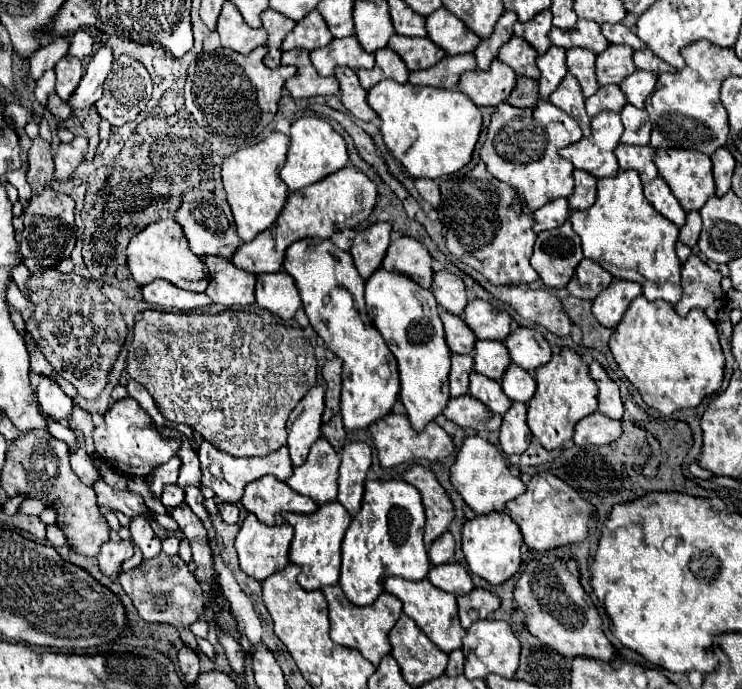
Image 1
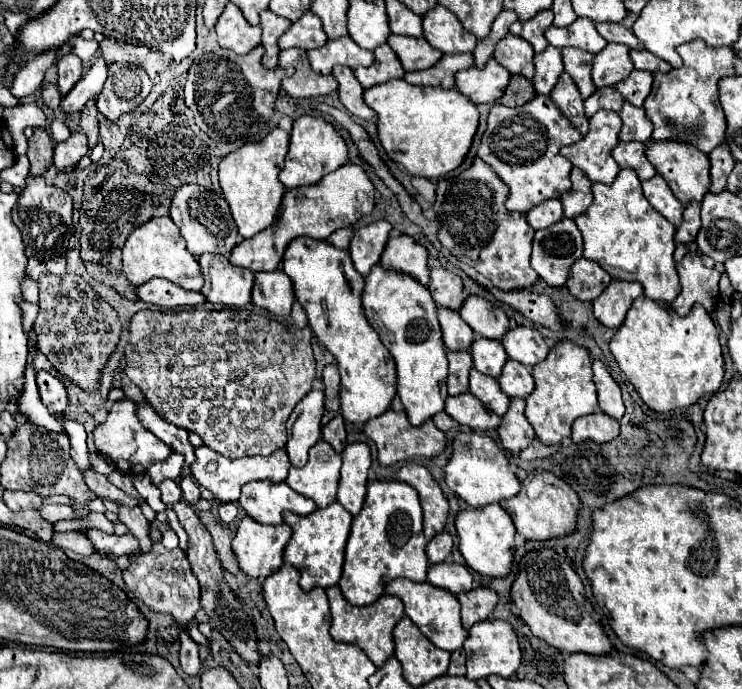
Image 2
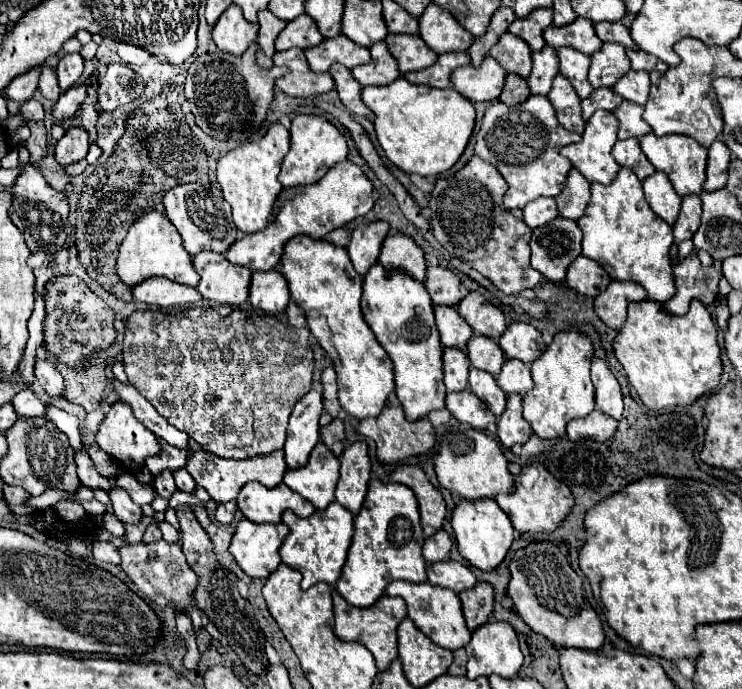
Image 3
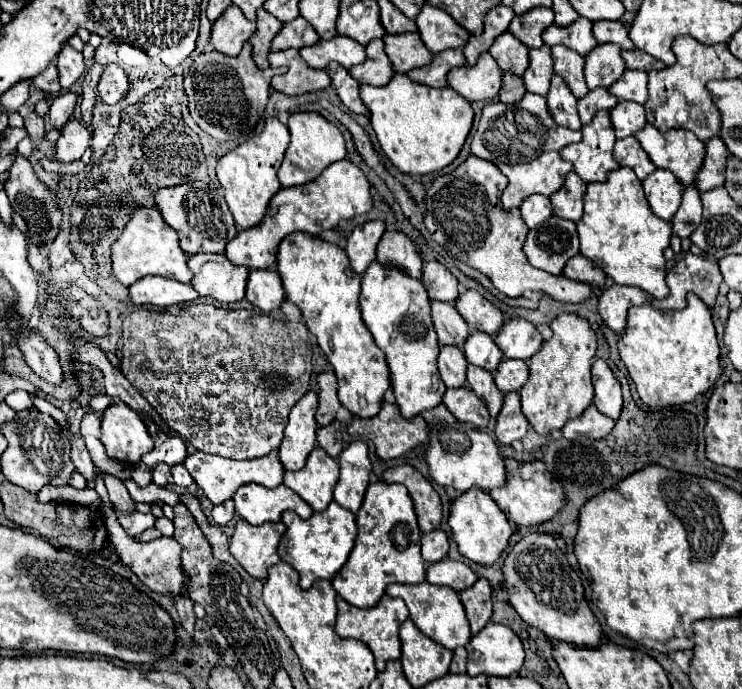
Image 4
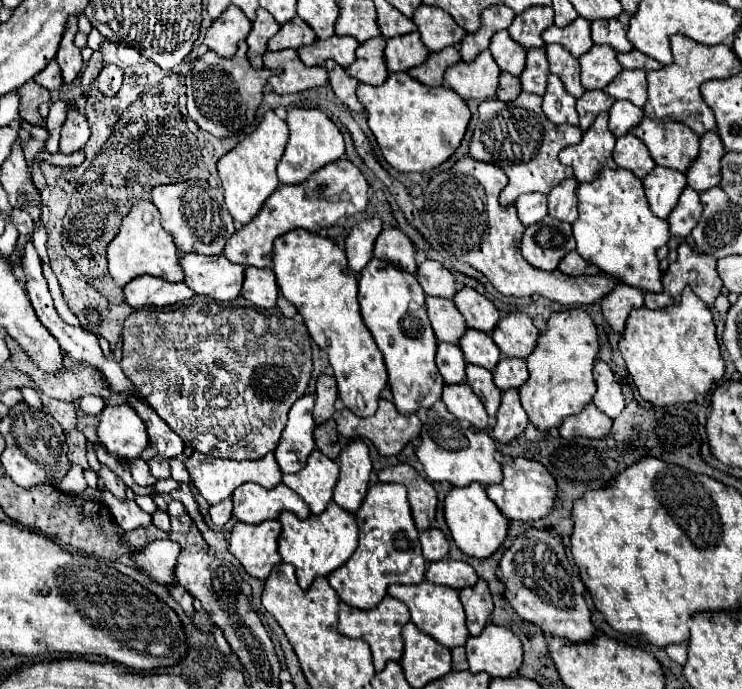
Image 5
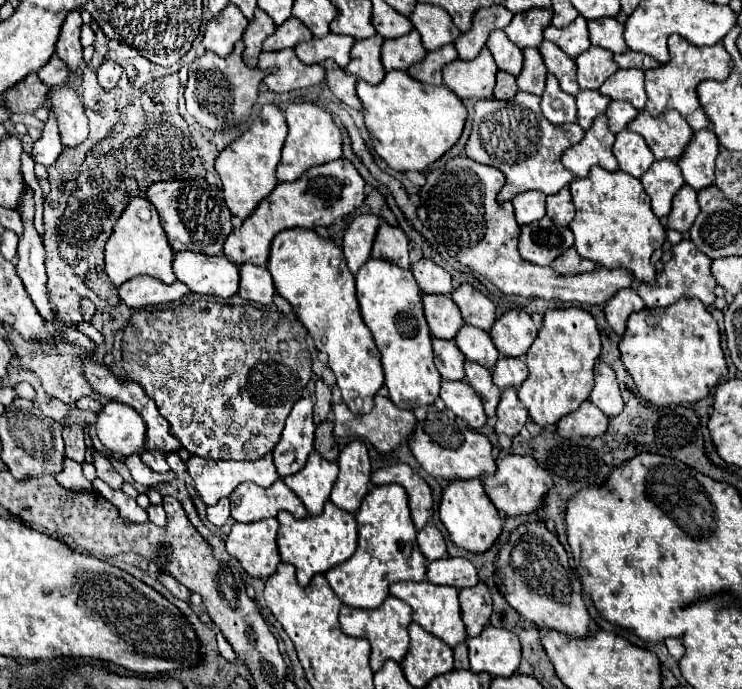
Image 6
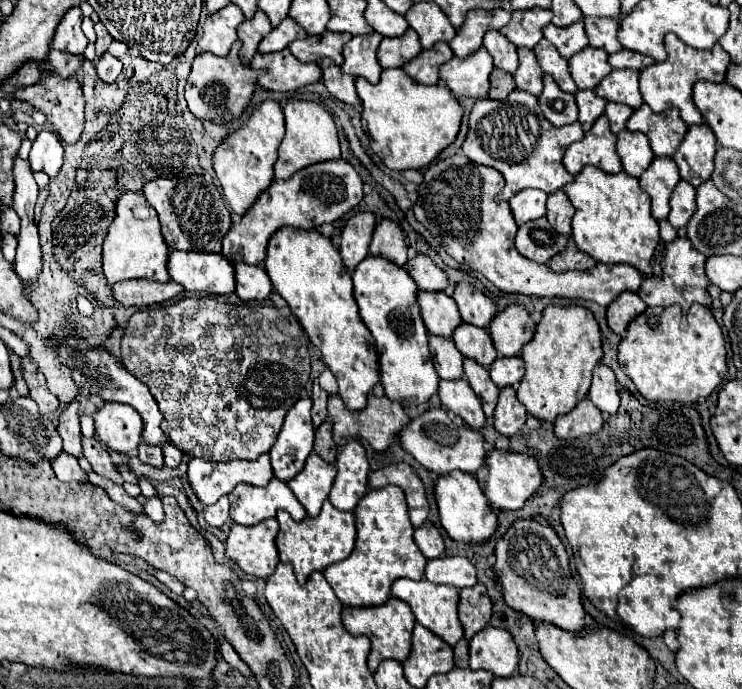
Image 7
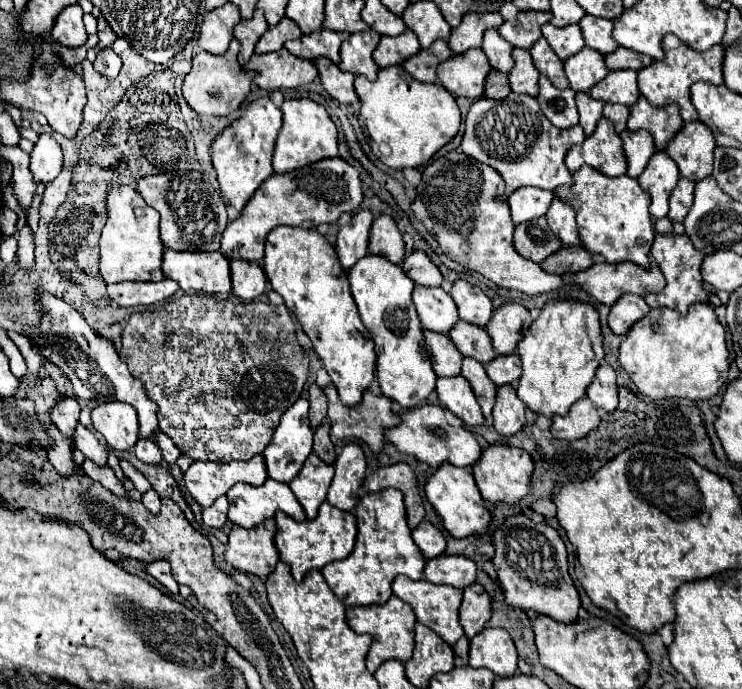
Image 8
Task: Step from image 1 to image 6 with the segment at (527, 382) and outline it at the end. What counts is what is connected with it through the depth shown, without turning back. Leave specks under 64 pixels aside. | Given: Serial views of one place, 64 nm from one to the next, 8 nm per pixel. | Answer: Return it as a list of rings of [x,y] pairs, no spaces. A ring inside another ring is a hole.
[[[502,356],[502,358],[498,358],[498,362],[492,370],[492,378],[500,390],[510,388],[510,386],[518,388],[526,380],[526,376],[528,376],[528,368],[522,358],[512,360],[512,358]]]

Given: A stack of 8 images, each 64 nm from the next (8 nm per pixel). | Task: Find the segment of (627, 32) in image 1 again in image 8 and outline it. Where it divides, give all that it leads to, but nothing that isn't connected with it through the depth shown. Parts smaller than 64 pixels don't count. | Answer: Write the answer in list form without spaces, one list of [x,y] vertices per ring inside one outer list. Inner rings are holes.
[[[586,14],[580,20],[580,30],[586,46],[598,50],[600,54],[610,54],[612,50],[618,48],[618,44],[612,40],[612,20]]]

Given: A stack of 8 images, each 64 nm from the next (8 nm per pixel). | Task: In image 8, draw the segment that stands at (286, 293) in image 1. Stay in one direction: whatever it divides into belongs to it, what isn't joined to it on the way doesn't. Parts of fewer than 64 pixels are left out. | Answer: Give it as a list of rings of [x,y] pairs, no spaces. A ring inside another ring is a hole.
[[[232,260],[230,274],[232,274],[232,292],[246,302],[258,298],[266,290],[266,274],[258,262]]]

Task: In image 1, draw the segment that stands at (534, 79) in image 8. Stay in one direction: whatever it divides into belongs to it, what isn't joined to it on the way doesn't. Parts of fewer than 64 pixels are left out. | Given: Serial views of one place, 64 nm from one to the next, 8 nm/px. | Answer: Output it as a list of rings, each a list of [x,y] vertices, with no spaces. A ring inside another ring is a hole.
[[[550,46],[544,56],[538,56],[538,58],[536,58],[536,64],[538,64],[538,68],[540,68],[540,78],[538,78],[540,96],[542,96],[544,100],[558,88],[560,80],[562,80],[564,74],[568,72],[568,70],[566,70],[564,52],[566,52],[564,48]]]

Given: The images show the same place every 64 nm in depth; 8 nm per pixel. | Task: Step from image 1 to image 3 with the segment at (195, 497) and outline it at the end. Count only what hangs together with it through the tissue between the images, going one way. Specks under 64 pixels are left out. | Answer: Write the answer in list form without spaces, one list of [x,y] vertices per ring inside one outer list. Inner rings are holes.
[[[180,468],[180,470],[174,472],[174,482],[176,482],[178,490],[182,490],[182,492],[192,492],[192,490],[196,488],[196,482],[194,482],[194,478],[186,472],[186,468]]]

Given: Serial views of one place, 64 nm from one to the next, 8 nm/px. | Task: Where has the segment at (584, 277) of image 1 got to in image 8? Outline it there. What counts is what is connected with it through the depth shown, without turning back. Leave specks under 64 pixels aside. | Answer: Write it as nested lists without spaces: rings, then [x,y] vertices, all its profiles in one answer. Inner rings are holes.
[[[564,246],[558,252],[554,252],[552,256],[548,256],[548,260],[540,262],[540,266],[546,272],[564,276],[564,274],[572,274],[572,272],[580,272],[580,270],[590,268],[592,260],[590,260],[588,252],[582,246],[576,246],[576,248]]]

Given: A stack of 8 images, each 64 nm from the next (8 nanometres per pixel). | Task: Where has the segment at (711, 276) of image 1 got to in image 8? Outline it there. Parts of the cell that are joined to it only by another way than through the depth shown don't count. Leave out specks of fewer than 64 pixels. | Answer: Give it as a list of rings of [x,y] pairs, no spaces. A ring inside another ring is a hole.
[[[656,234],[656,240],[652,244],[652,256],[660,264],[662,274],[666,276],[666,288],[660,294],[648,294],[646,302],[650,308],[672,308],[680,314],[686,314],[688,306],[694,302],[708,302],[708,294],[702,286],[702,276],[700,276],[700,264],[704,254],[692,246],[686,234]]]

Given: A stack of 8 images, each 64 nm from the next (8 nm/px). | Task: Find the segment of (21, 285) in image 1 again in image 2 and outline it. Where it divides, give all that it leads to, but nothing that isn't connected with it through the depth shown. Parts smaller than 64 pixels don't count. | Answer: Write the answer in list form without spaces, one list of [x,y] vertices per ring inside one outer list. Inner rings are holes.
[[[28,274],[26,275],[26,278],[22,280],[22,294],[24,294],[24,298],[26,298],[27,301],[39,304],[37,284]]]

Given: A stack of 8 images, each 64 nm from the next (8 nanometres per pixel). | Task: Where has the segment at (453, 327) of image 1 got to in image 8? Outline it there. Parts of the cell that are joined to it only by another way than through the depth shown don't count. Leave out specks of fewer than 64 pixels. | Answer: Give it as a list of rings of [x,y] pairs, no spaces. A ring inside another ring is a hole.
[[[416,286],[412,292],[412,300],[416,304],[422,326],[432,332],[446,334],[452,328],[452,324],[458,322],[456,304],[450,298],[450,294],[444,292],[440,286],[436,288]]]

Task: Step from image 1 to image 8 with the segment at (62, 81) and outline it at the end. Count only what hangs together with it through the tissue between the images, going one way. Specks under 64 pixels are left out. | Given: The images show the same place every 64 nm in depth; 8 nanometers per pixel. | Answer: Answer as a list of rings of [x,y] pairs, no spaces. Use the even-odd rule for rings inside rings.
[[[78,4],[66,6],[54,26],[52,26],[52,38],[56,42],[60,42],[62,46],[80,46],[86,42],[88,34],[84,30],[84,22],[82,22],[82,8]]]

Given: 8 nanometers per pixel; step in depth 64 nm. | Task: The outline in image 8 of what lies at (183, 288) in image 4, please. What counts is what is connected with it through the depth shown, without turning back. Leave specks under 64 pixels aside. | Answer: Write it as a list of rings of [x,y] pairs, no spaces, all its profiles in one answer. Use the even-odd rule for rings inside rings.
[[[168,278],[160,282],[118,282],[108,284],[108,296],[118,306],[150,306],[170,298],[180,286]]]

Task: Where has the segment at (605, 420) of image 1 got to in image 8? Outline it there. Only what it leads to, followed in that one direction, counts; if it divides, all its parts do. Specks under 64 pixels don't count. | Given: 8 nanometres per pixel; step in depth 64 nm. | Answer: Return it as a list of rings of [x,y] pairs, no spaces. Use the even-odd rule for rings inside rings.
[[[580,398],[566,416],[552,418],[552,436],[560,440],[578,440],[594,430],[600,422],[596,406],[588,398]]]

